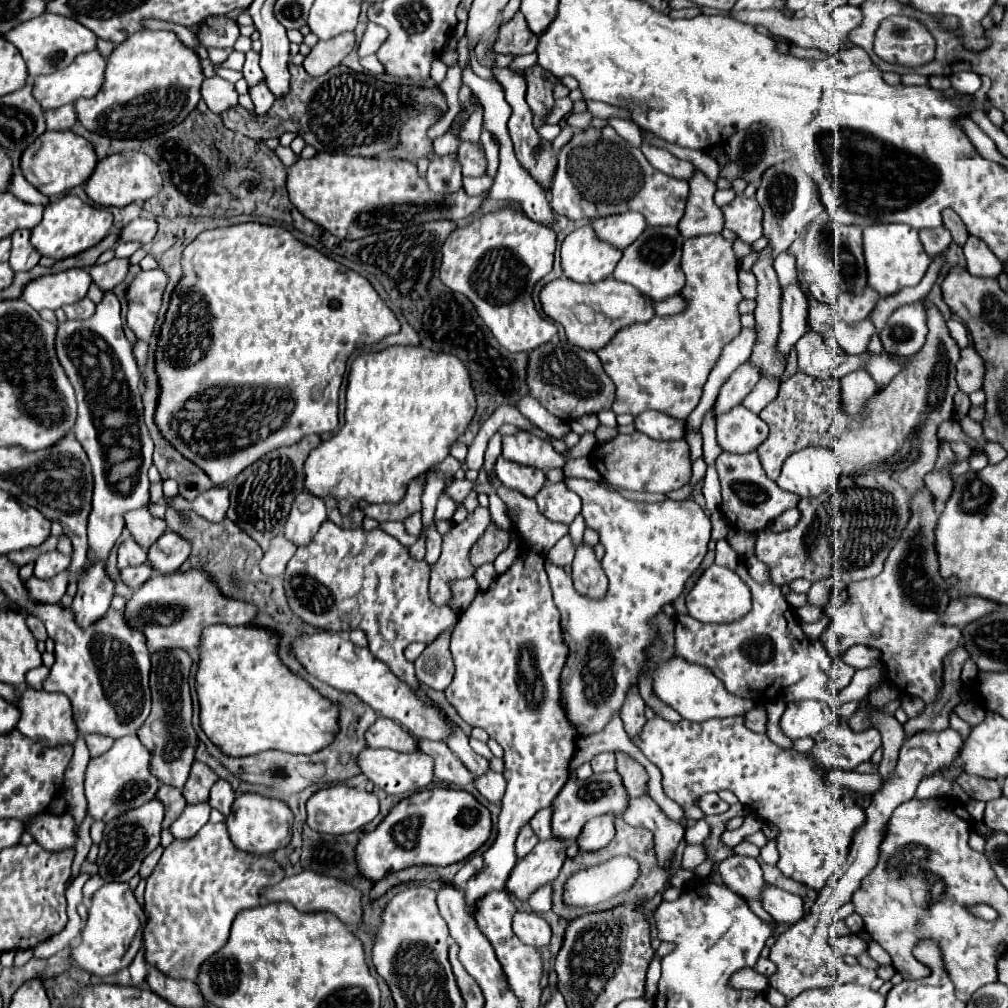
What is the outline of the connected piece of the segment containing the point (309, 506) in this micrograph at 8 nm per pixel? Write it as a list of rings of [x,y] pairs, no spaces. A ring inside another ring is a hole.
[[[308,491],[300,493],[292,503],[284,535],[292,539],[298,547],[310,543],[310,539],[318,533],[320,525],[326,521],[326,511],[328,507],[320,497]]]

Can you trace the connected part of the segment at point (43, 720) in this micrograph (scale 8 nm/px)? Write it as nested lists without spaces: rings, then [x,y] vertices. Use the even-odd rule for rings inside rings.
[[[26,687],[20,693],[20,699],[16,701],[16,707],[20,711],[20,721],[16,725],[18,731],[22,731],[26,737],[52,747],[58,743],[74,743],[78,737],[78,729],[74,727],[74,719],[72,719],[72,711],[70,711],[70,701],[66,699],[66,695],[60,693],[48,693],[44,689],[34,689],[34,687]]]

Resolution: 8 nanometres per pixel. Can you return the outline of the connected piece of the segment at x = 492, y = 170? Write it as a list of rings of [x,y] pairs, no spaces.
[[[482,131],[482,137],[480,137],[484,149],[486,149],[486,155],[488,155],[488,175],[494,177],[496,175],[496,169],[498,169],[498,139],[496,135],[492,135],[490,131]]]

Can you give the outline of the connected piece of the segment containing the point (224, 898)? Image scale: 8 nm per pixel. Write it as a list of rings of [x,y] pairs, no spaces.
[[[206,823],[198,835],[172,841],[146,881],[146,963],[172,979],[196,983],[202,963],[226,945],[234,917],[242,909],[258,907],[262,891],[280,879],[284,879],[282,865],[272,857],[258,857],[234,847],[224,823]]]

